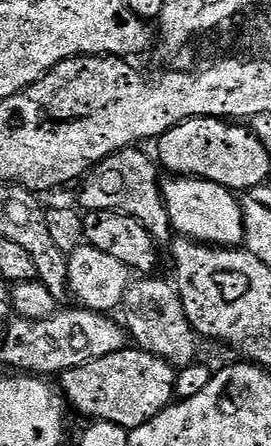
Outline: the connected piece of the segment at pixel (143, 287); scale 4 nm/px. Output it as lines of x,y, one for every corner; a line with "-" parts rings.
147,278
139,285
132,285
125,293
123,313
125,328
141,351
155,354
180,370
196,363
198,337
190,326
185,308
176,287
169,281

